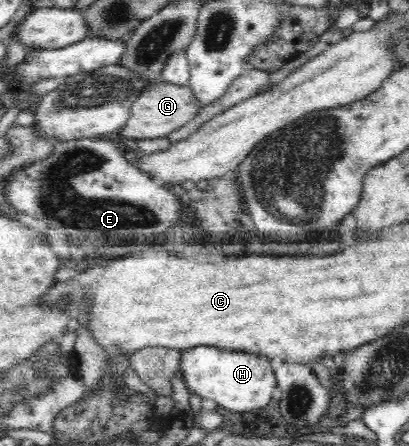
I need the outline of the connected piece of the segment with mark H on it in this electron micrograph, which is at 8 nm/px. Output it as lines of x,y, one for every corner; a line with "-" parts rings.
214,346
181,350
179,371
192,398
212,399
217,405
240,413
268,405
277,386
268,358

